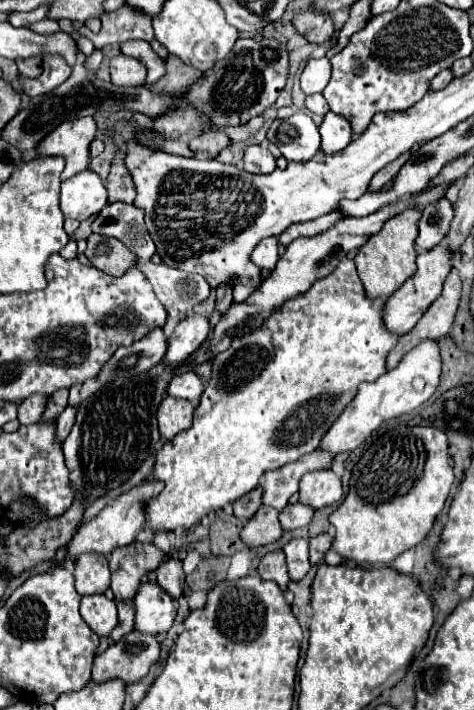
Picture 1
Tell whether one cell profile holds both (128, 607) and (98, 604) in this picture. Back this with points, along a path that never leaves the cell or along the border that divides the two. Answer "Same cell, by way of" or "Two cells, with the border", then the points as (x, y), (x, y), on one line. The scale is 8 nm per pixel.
Two cells, with the border (109, 637), (112, 633), (112, 630), (114, 630), (114, 628), (116, 628), (116, 626), (118, 625), (116, 601)

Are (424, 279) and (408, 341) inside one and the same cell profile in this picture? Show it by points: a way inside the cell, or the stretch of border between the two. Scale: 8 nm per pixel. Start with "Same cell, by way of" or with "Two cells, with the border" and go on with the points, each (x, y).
Two cells, with the border (399, 337), (402, 337), (410, 332), (412, 328), (416, 327), (418, 320), (422, 319), (424, 312), (428, 310), (430, 304), (435, 302), (441, 293)

